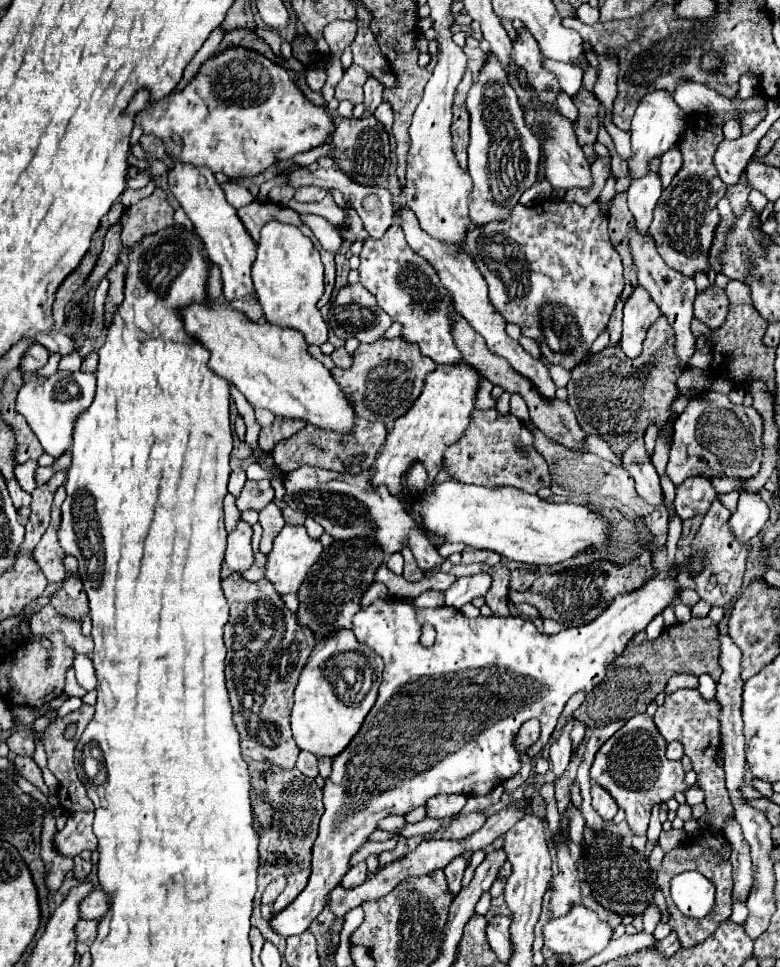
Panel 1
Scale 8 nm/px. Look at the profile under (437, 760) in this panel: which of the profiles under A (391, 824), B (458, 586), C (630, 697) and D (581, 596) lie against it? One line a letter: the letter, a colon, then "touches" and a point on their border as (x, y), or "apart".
A: touches (388, 816)
B: touches (451, 607)
C: touches (614, 660)
D: touches (610, 604)

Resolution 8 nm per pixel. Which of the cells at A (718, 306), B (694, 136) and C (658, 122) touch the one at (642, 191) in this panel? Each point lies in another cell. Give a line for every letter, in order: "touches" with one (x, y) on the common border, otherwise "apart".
A: apart
B: touches (653, 210)
C: touches (642, 177)

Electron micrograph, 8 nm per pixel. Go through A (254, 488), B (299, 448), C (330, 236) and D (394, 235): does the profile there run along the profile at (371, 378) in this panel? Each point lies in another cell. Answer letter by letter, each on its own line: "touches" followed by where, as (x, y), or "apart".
A: apart
B: touches (373, 421)
C: apart
D: touches (418, 349)

